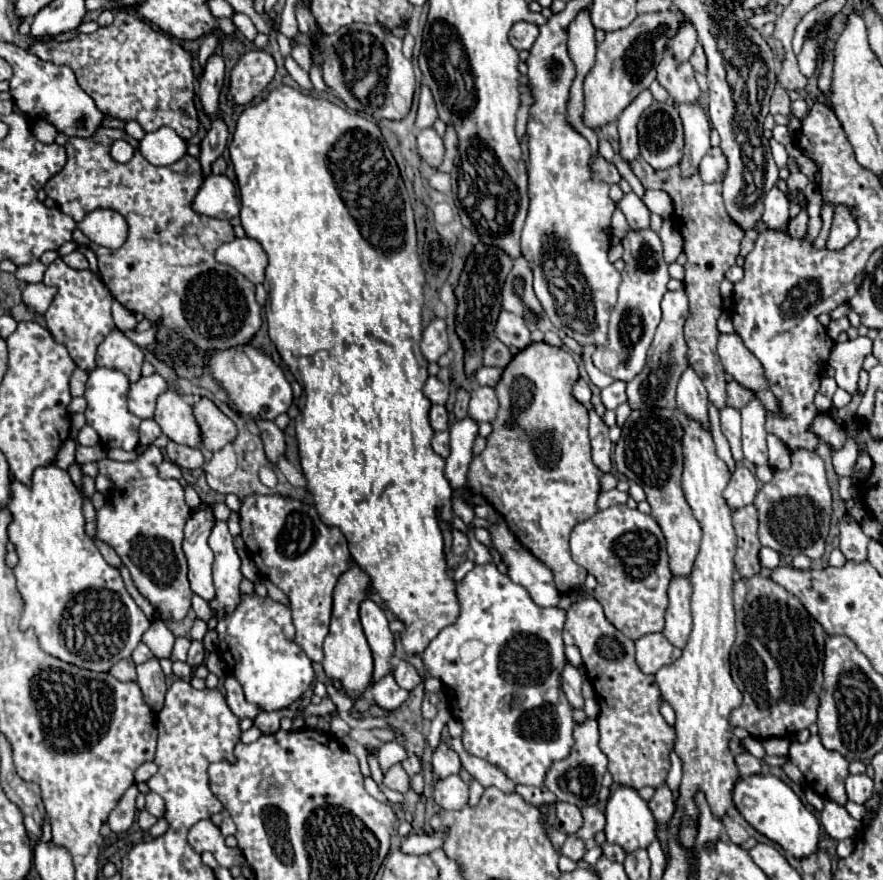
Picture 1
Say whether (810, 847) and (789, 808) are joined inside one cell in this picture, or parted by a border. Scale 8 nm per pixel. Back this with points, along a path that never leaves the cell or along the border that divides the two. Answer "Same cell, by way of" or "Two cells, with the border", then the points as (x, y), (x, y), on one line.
Same cell, by way of (801, 837)

